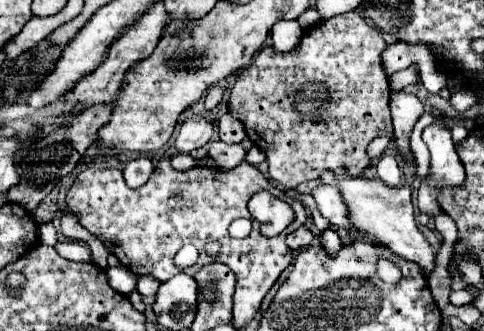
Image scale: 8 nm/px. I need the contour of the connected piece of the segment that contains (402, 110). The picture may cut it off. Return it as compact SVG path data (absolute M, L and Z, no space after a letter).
M394 92L390 96L390 110L392 110L392 124L394 124L394 146L406 162L412 162L414 154L410 150L410 134L414 124L424 112L424 106L414 94Z

